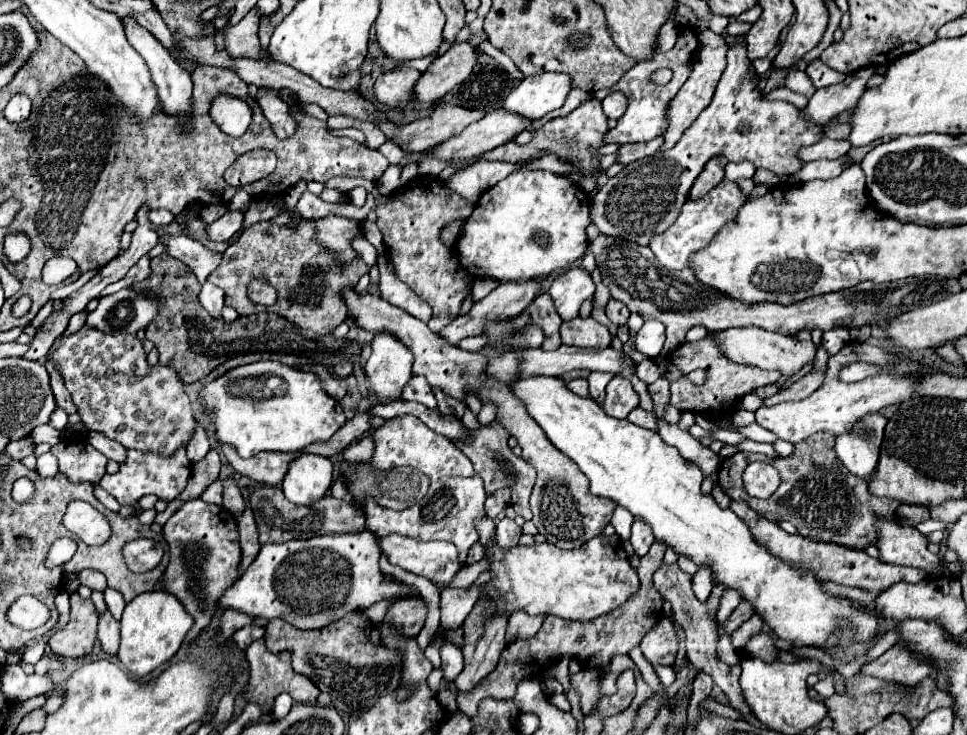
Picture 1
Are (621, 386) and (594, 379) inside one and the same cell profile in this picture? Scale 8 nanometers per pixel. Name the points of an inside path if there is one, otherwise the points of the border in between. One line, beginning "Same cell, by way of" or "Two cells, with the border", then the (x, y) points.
Two cells, with the border (601, 404), (603, 404), (604, 401), (606, 386), (614, 376)

